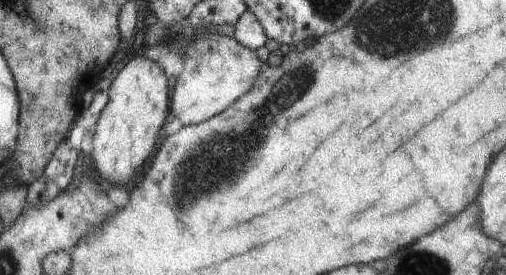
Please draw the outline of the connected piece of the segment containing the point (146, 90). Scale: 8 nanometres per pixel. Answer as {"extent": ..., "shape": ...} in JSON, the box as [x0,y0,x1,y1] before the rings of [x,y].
{"extent":[88,56,169,185],"shape":[[[145,56],[133,57],[110,86],[109,102],[94,129],[94,147],[88,159],[91,167],[115,185],[125,185],[151,155],[157,133],[169,113],[169,99],[169,79],[164,69]]]}

